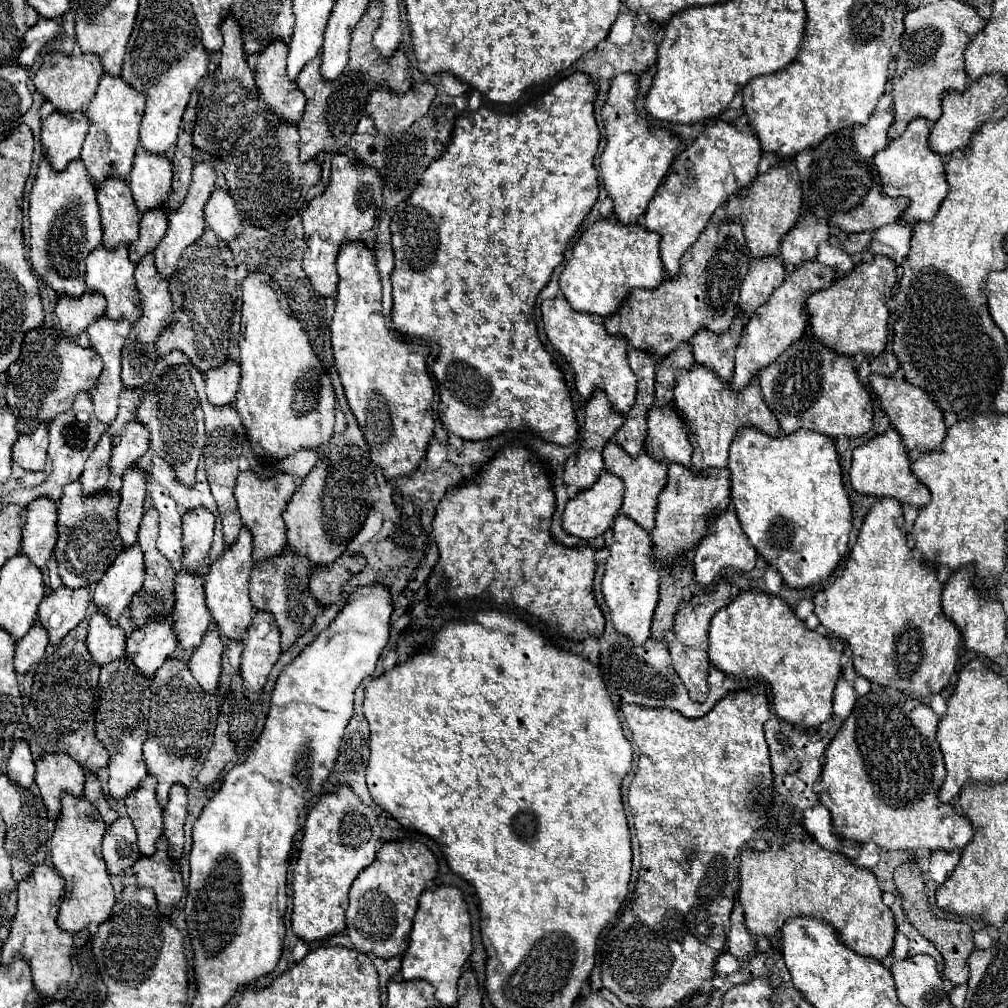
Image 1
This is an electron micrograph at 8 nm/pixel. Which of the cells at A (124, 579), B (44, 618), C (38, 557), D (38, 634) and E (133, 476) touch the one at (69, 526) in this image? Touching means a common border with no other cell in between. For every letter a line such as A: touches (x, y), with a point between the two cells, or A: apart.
A: touches (108, 567)
B: touches (76, 588)
C: touches (56, 530)
D: apart
E: touches (117, 522)

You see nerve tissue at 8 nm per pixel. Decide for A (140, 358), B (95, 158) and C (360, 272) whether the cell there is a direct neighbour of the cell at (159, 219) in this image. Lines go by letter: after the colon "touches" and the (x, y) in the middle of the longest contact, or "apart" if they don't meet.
A: touches (143, 258)
B: apart
C: apart

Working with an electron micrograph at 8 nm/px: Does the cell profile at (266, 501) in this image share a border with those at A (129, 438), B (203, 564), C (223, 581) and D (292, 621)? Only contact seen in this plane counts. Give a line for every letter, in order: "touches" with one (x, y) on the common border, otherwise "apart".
A: apart
B: apart
C: touches (251, 542)
D: touches (272, 557)

